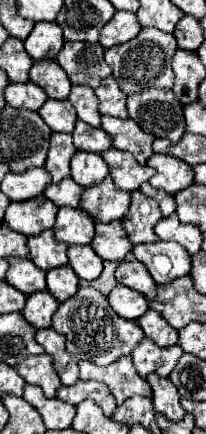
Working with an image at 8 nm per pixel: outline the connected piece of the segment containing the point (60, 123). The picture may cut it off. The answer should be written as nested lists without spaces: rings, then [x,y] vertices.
[[[47,100],[39,114],[53,132],[73,132],[77,122],[75,108],[69,100]]]

